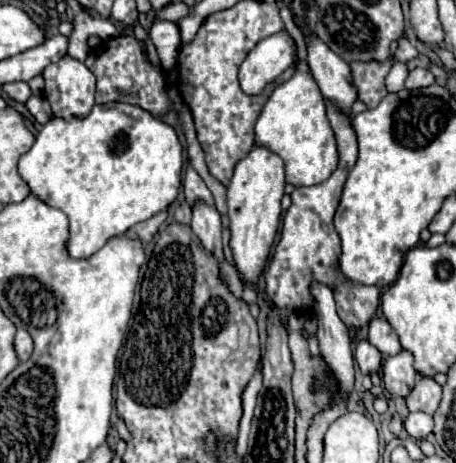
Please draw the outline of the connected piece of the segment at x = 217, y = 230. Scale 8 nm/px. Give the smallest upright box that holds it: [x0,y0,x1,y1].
[191,202,223,266]

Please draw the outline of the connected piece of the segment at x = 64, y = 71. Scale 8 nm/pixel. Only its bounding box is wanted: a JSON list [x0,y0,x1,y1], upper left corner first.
[43,56,95,116]

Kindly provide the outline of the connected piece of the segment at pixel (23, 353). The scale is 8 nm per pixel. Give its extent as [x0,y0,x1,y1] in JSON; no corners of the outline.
[15,330,33,362]

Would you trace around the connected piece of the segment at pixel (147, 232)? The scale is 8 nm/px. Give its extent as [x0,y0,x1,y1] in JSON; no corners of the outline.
[127,208,167,242]

